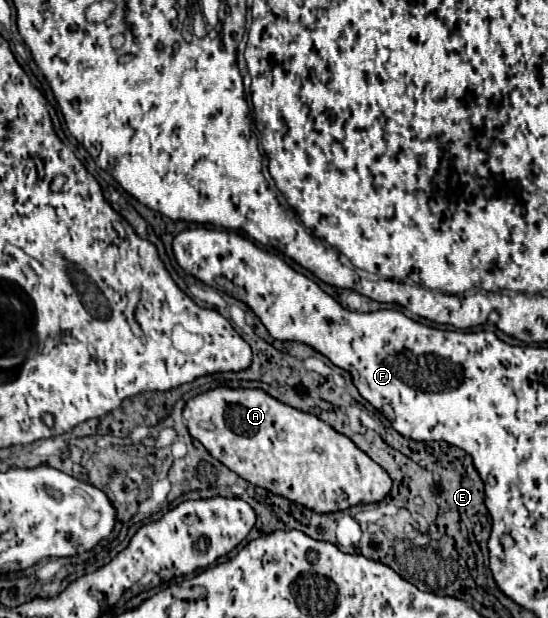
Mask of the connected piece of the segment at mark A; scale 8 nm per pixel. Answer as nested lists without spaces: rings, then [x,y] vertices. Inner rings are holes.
[[[218,387],[196,395],[184,407],[184,421],[194,439],[198,439],[214,459],[248,483],[268,489],[278,497],[286,497],[314,513],[336,513],[362,503],[380,503],[392,489],[390,475],[360,451],[346,435],[336,433],[318,417],[288,407],[260,389],[228,389]]]

